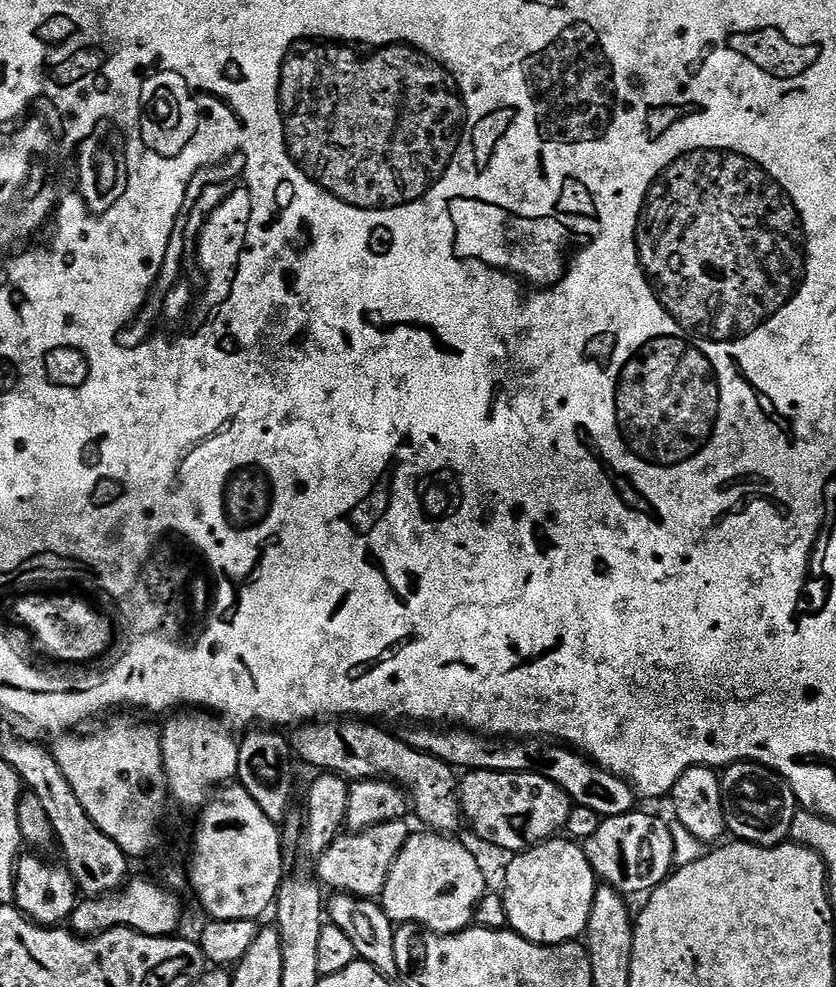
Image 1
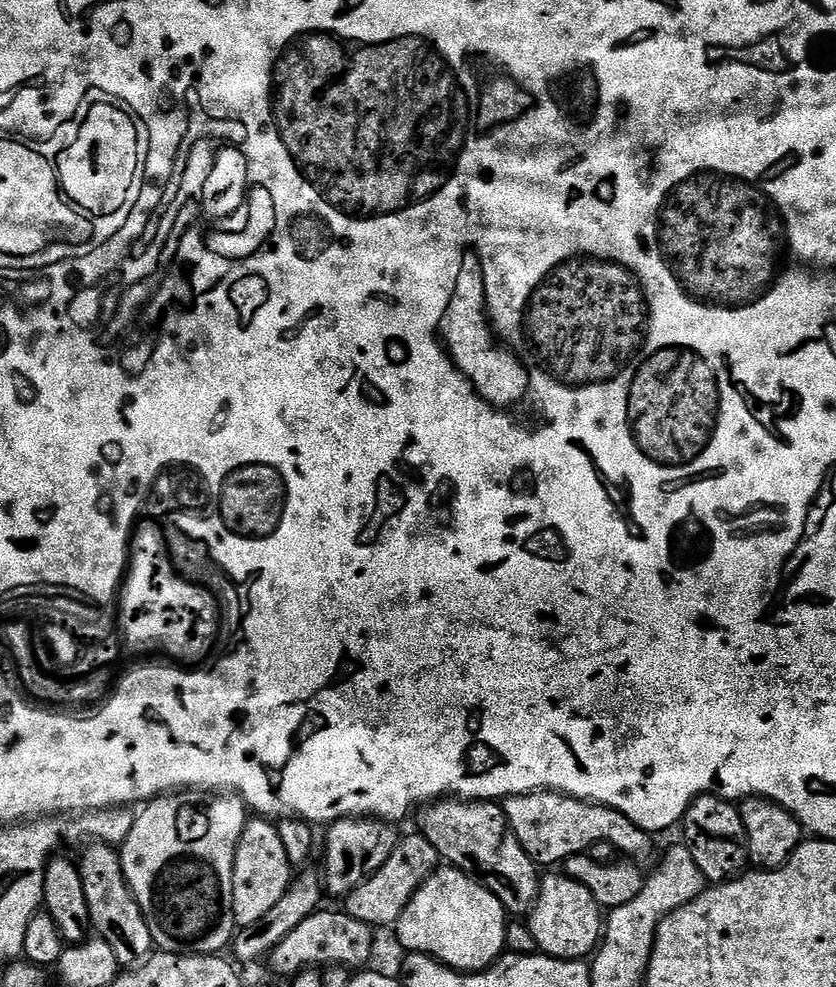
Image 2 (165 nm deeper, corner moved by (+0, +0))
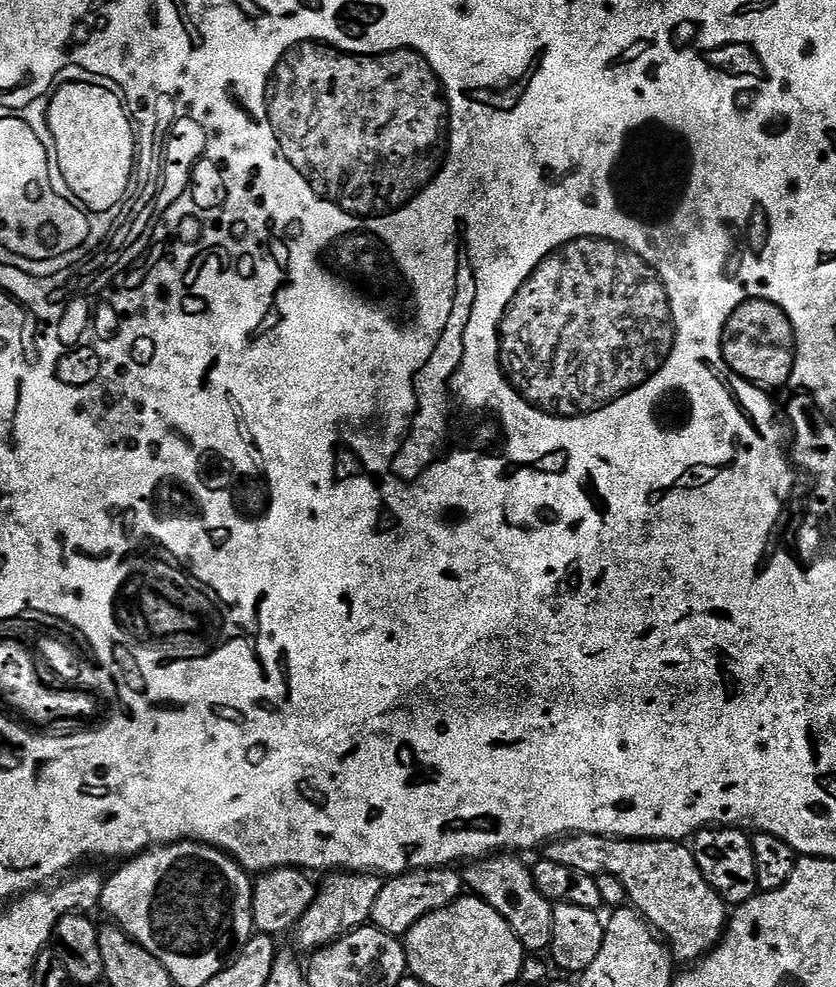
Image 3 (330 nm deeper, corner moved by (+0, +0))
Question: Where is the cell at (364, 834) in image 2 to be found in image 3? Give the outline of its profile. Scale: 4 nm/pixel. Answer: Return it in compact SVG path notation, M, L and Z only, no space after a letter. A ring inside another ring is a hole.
M333 871L319 881L314 902L302 914L295 926L294 937L304 948L317 950L326 947L335 940L350 934L356 928L367 925L372 919L374 901L382 894L384 880L370 872Z

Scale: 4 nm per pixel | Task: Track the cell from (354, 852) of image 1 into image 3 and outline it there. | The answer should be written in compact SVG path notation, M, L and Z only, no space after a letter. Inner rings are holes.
M452 866L442 868L416 868L412 872L403 872L401 876L394 876L384 880L382 894L378 894L374 901L374 910L372 911L371 923L382 929L388 935L397 938L403 938L407 932L414 926L414 922L422 922L426 914L434 914L434 910L442 910L450 906L459 896L465 895L466 885L464 877L457 869Z

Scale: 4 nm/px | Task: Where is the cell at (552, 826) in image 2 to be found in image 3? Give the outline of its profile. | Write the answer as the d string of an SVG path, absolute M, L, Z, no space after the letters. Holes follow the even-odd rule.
M569 834L547 845L546 858L591 876L613 876L626 886L635 908L666 941L677 961L696 962L720 942L730 915L729 905L702 878L691 847L679 840L625 840L615 836Z

